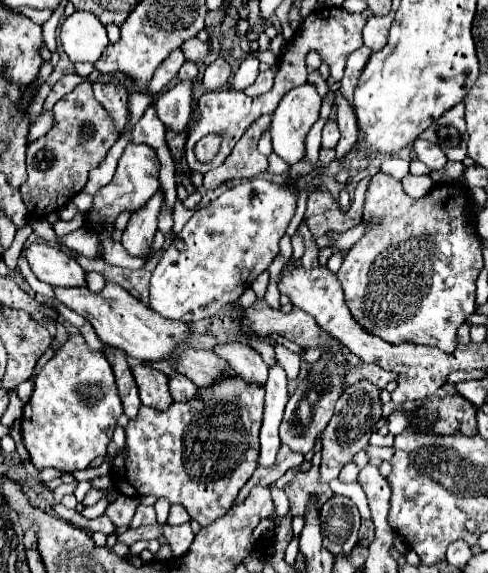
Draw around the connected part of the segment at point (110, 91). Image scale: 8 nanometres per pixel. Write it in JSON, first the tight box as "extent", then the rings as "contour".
{"extent":[93,81,129,135],"contour":[[[97,81],[93,85],[93,91],[95,91],[95,99],[107,109],[107,113],[115,121],[115,127],[117,127],[119,135],[123,135],[125,125],[127,125],[127,107],[125,107],[125,99],[127,99],[127,93],[129,93],[127,87]]]}

